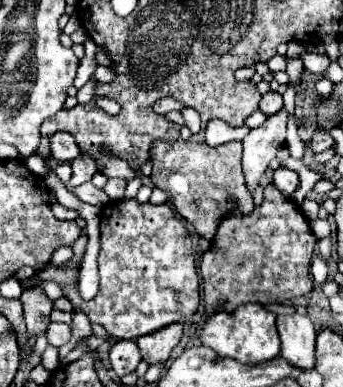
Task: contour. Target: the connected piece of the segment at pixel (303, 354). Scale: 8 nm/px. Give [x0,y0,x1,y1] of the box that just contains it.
[277,316,317,370]

